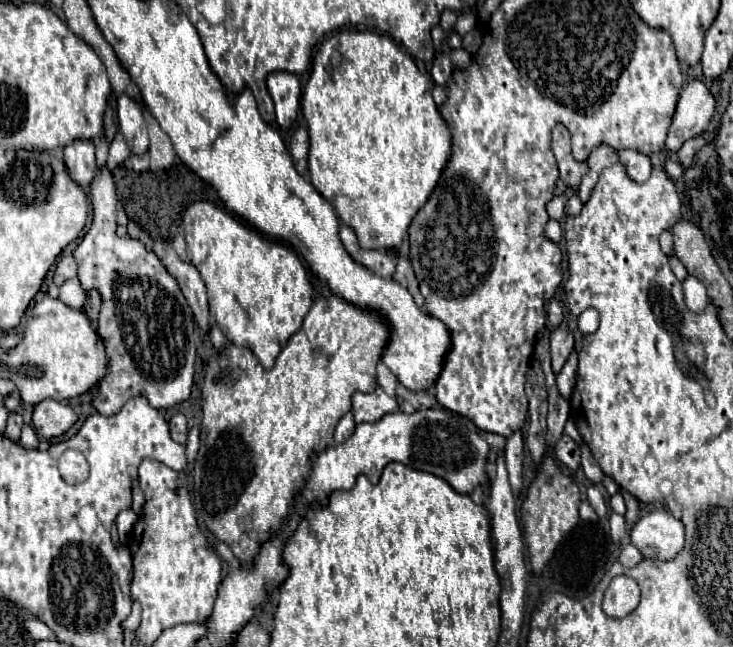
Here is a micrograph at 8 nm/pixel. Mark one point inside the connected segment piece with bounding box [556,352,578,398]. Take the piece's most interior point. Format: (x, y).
(566, 378)

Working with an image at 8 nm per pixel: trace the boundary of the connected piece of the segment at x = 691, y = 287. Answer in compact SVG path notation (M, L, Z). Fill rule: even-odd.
M686 276L684 282L684 300L686 300L686 306L692 310L692 312L702 312L708 304L708 294L706 294L706 286L696 278L696 276Z

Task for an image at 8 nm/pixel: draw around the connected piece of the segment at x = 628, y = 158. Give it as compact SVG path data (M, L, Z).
M620 150L618 156L620 156L620 162L626 168L626 174L634 182L642 184L642 182L646 182L650 178L652 164L650 164L650 158L648 156L642 156L640 152L634 152L634 150Z

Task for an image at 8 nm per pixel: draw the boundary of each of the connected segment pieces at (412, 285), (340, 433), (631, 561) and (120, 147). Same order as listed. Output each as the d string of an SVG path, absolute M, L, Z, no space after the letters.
M400 258L400 260L398 260L396 272L394 272L394 280L396 280L398 284L402 284L402 286L412 294L416 306L424 310L424 298L422 298L422 294L420 294L420 290L418 290L418 282L416 282L414 270L412 270L412 266L410 266L410 262L408 262L406 258Z
M348 412L348 414L344 414L344 416L340 418L340 422L338 422L338 426L336 426L334 440L336 440L338 444L340 444L340 442L344 442L346 438L350 438L350 436L352 436L354 428L356 428L356 424L354 424L354 418L352 418L352 414L350 414L350 412Z
M628 544L628 546L622 548L622 552L620 552L620 564L622 564L622 566L632 568L632 566L636 566L640 560L642 560L642 556L640 556L640 552L638 552L632 544Z
M116 132L112 144L109 146L106 167L113 171L119 164L124 164L128 160L128 156L130 156L130 150L128 150L128 146L124 142L124 136L120 132Z

